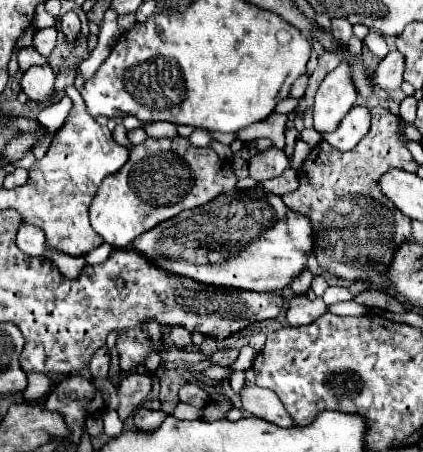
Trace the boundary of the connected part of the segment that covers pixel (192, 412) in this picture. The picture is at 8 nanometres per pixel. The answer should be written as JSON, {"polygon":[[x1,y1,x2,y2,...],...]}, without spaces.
{"polygon":[[179,402,174,409,173,416,179,420,196,420,202,417,203,409]]}

